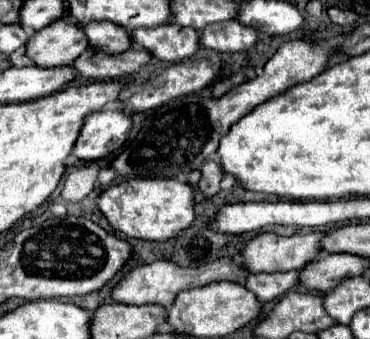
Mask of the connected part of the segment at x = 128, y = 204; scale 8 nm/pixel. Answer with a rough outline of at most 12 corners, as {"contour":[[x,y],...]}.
{"contour":[[125,178],[97,202],[129,238],[167,242],[195,220],[175,178]]}

